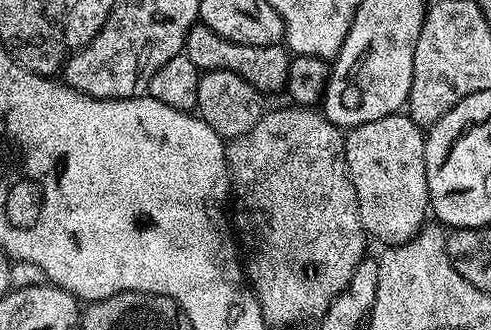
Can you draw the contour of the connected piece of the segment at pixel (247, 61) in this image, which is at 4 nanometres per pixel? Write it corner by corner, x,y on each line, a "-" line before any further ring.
200,21
193,24
187,33
183,53
197,67
197,70
206,71
230,71
243,77
247,85
255,85
262,96
270,97
278,91
284,92
287,85
287,71
289,69
290,52
281,43
271,45
243,45
231,41
227,37
219,37
207,24

